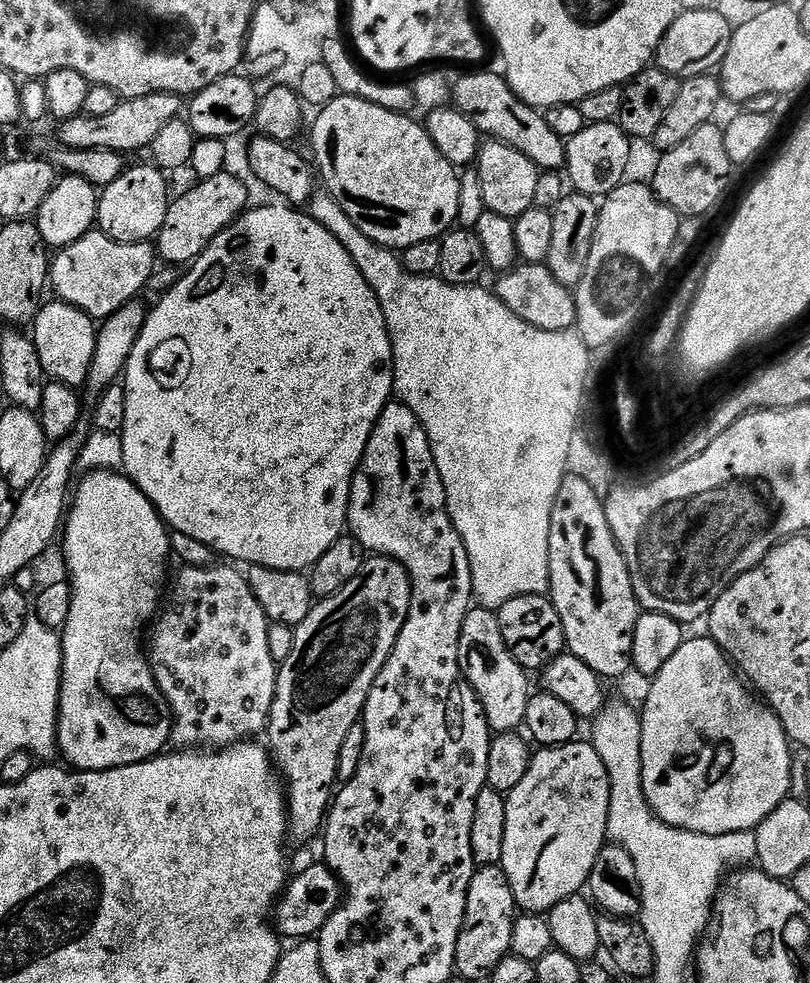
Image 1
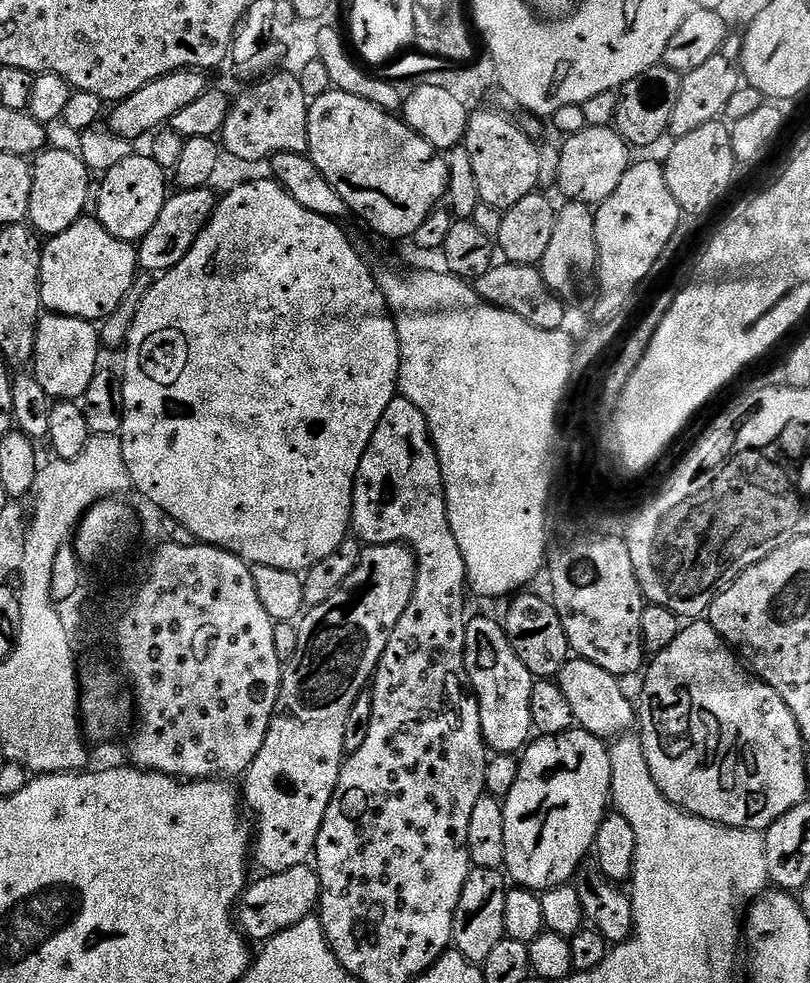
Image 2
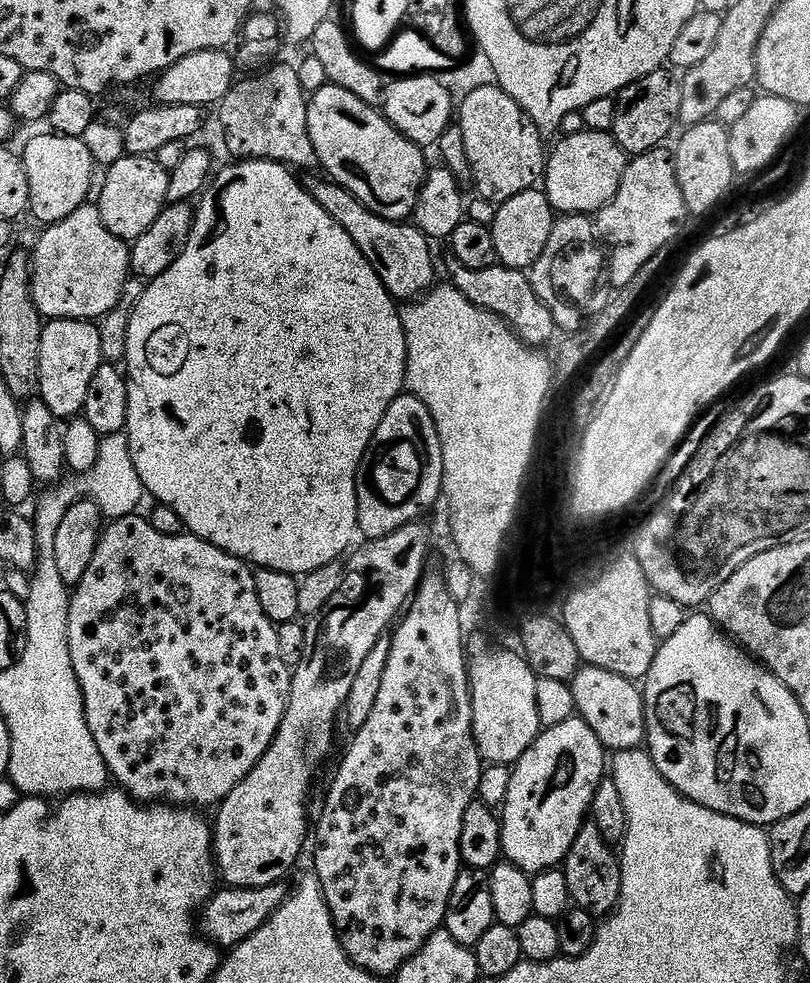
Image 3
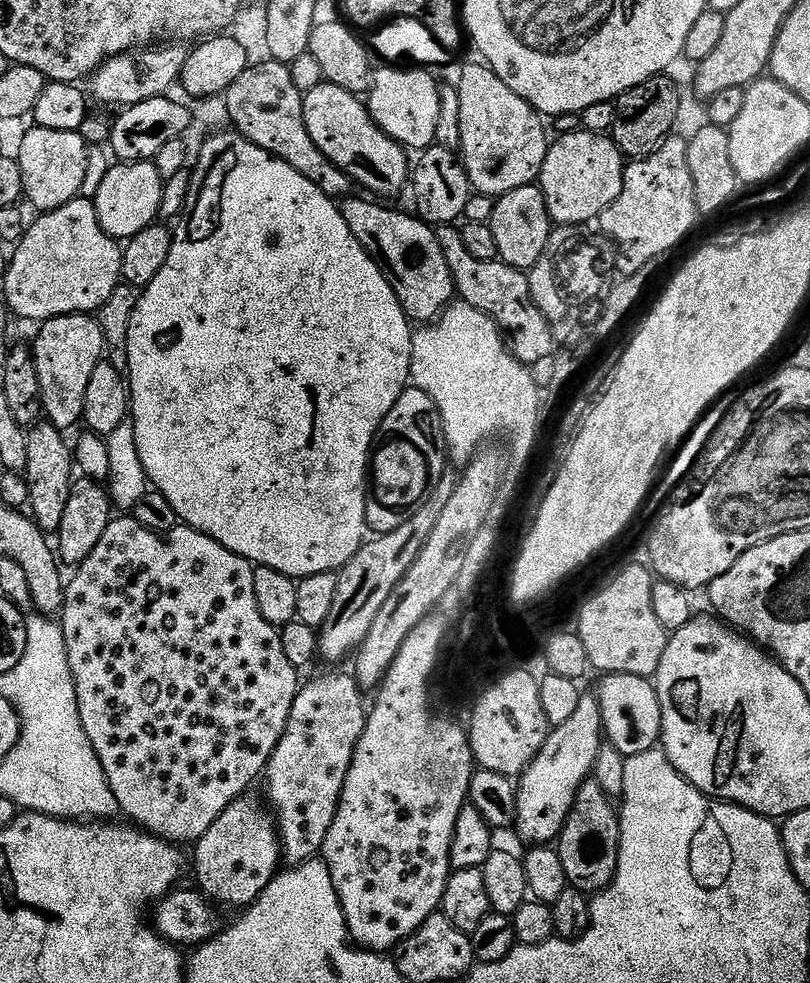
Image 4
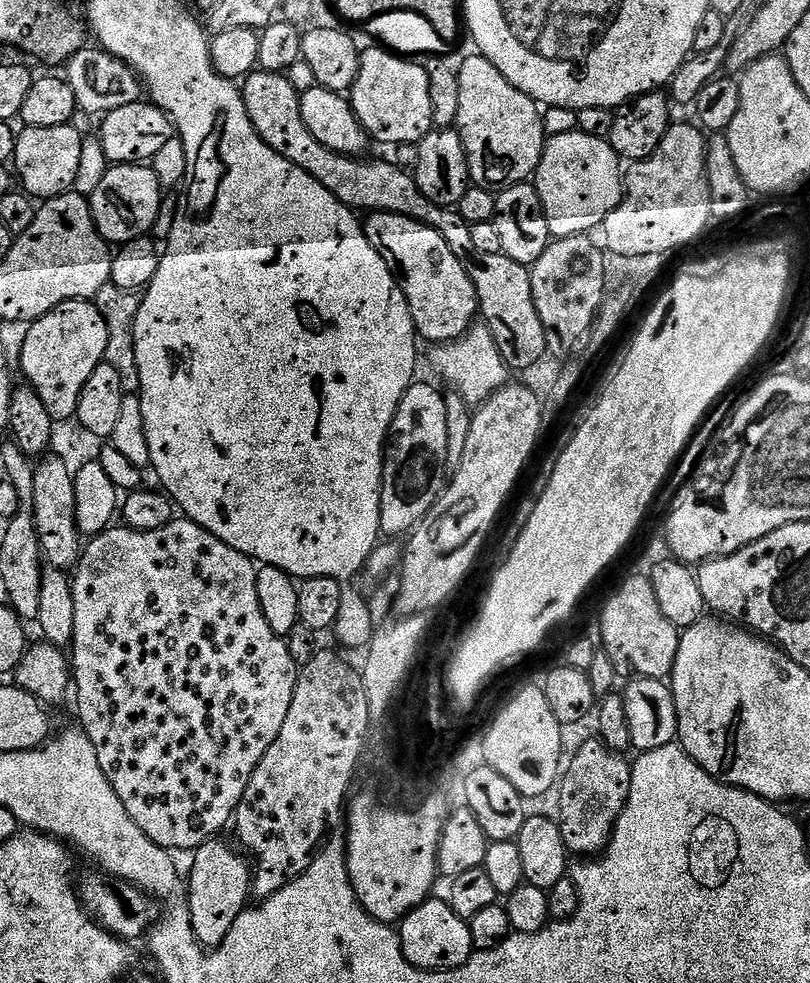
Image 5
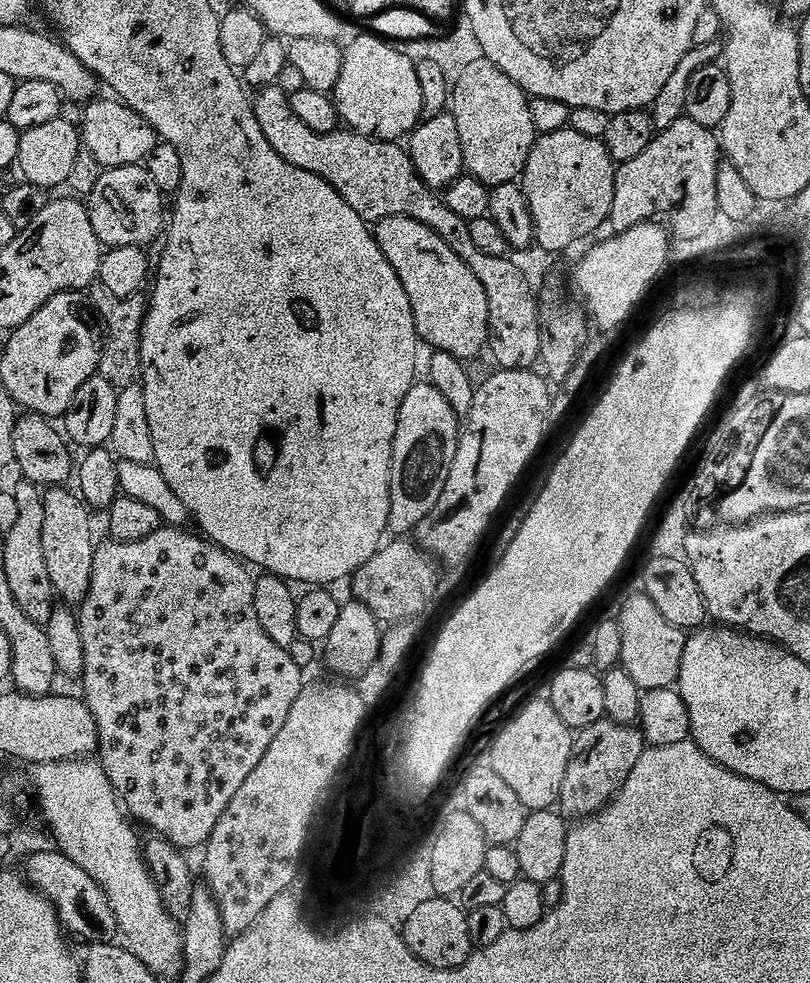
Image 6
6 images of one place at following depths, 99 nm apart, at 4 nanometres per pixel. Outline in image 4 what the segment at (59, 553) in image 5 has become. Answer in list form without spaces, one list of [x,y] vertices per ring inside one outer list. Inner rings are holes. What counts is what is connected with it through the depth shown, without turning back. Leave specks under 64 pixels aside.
[[[41,422],[29,429],[28,445],[30,446],[30,462],[26,479],[28,481],[28,504],[30,515],[46,534],[60,531],[62,514],[66,514],[66,502],[70,502],[70,490],[74,483],[74,448],[61,429],[53,424]]]

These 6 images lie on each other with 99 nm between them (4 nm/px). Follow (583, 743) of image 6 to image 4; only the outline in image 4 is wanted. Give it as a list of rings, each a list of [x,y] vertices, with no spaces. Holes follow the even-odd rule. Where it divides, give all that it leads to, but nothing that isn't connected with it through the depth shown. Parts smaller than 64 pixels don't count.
[[[589,778],[576,792],[574,806],[566,818],[555,850],[562,858],[562,870],[566,870],[566,878],[571,887],[595,894],[611,886],[613,878],[616,877],[616,867],[620,857],[620,813],[614,800],[596,784],[594,779]]]

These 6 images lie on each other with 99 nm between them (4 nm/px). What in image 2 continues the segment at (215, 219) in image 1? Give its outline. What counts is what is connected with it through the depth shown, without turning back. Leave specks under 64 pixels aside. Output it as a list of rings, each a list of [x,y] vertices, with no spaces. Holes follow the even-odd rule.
[[[209,187],[180,190],[169,195],[162,206],[162,214],[158,214],[158,222],[154,222],[154,226],[150,226],[150,234],[138,242],[139,267],[146,272],[163,274],[178,266],[178,262],[190,254],[190,246],[194,246],[198,234],[208,224],[217,203],[217,193]]]

